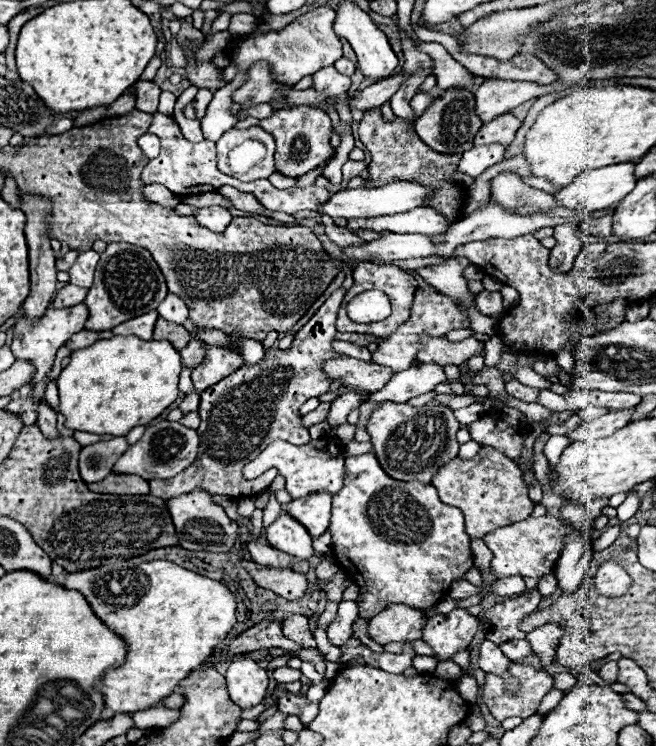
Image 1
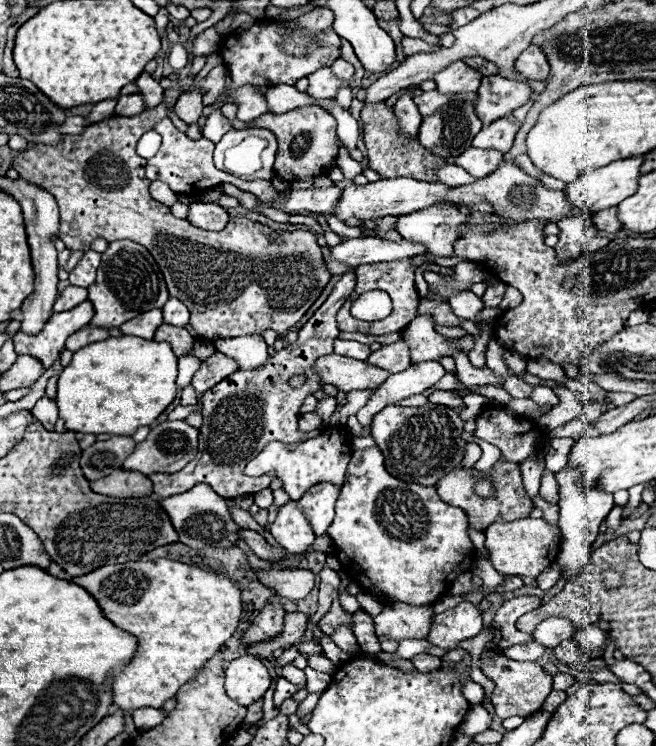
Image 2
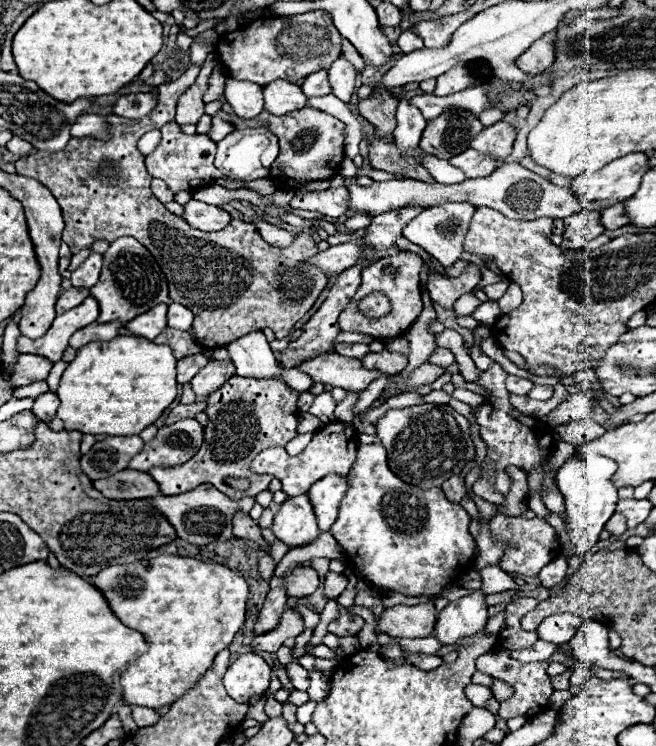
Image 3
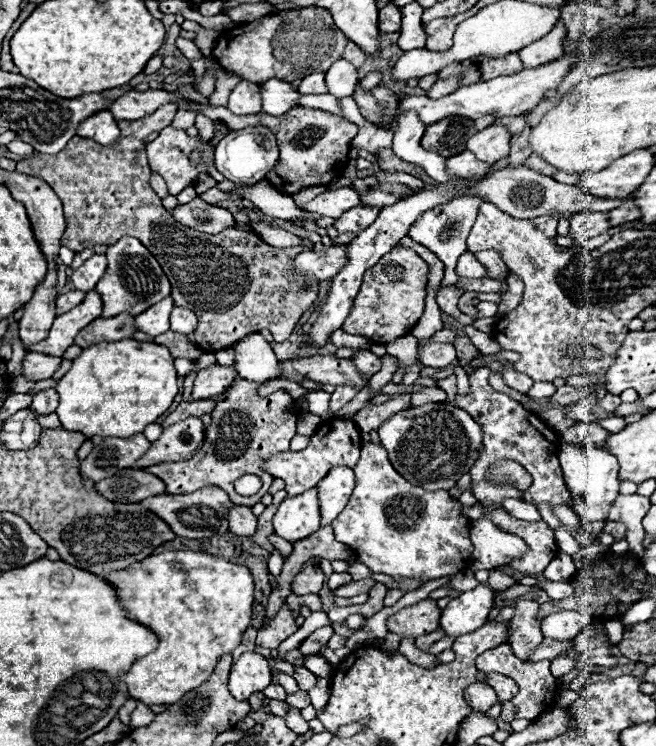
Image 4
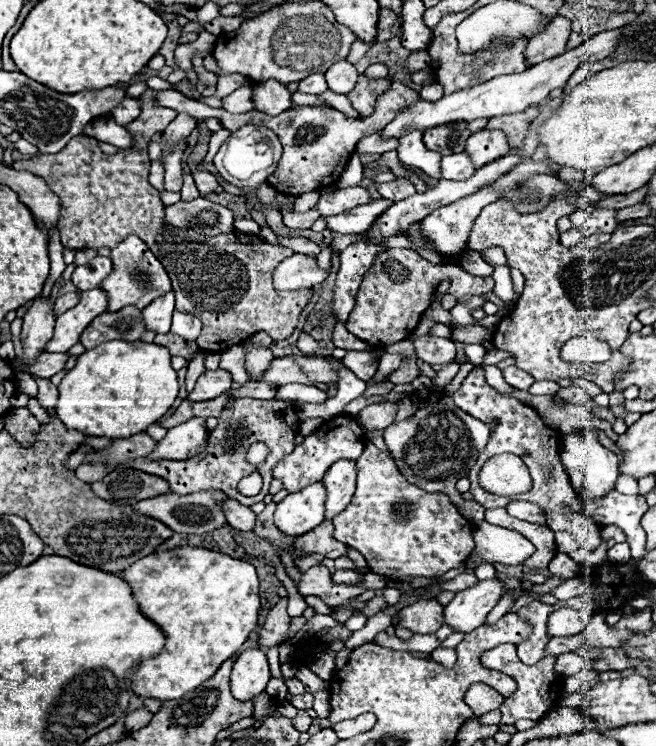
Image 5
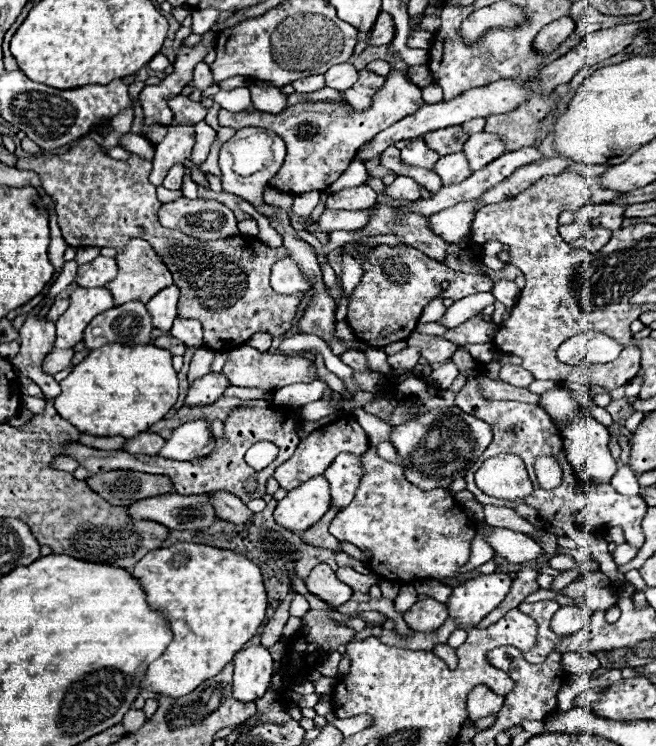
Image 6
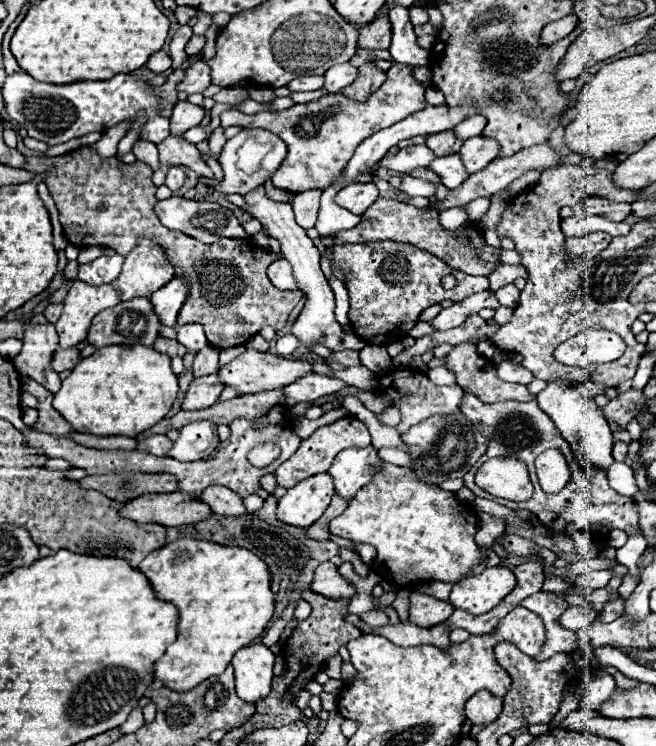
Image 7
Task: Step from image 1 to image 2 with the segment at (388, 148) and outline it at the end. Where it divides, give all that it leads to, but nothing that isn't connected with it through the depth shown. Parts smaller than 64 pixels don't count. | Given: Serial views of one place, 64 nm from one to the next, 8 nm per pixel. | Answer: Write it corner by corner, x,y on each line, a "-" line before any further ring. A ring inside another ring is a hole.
376,102
376,104
364,104
362,108
362,134
364,134
364,144
368,148
368,166
376,170
382,178
398,178
398,176
410,176
414,180
432,180
438,182
436,178
436,168
444,162
454,162
454,158
442,160
434,154
430,154
426,148
420,146
418,140
406,140
398,132
398,120
386,102

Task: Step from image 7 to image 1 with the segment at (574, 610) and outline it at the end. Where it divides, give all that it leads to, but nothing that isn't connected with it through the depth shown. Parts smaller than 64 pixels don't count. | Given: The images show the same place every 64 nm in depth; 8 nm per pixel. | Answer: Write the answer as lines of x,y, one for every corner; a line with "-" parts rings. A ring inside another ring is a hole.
548,622
532,632
528,632
526,640
532,644
536,656
540,658
542,664
552,664
554,660
554,652
558,646
558,640
564,636
564,630
560,624
556,622

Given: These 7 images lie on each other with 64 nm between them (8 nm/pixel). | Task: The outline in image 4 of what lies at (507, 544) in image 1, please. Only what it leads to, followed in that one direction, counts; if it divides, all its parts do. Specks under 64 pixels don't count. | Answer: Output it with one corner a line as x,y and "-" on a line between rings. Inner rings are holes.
496,508
488,516
490,516
492,524
496,524
498,528
502,528
506,532
518,534
530,546
528,554
512,560
510,566
514,570
520,570
524,574
540,574
550,564
550,560
554,560
558,556
554,530
546,522
518,520
518,518
512,518
504,508

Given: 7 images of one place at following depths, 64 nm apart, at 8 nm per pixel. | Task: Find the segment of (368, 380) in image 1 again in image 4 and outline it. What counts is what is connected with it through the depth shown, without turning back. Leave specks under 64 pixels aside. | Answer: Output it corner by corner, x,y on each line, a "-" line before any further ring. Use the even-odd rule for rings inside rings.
310,356
310,358
294,358
294,360
280,360
280,380
314,380
320,384
356,384
358,388
366,386
368,380
364,380
354,364
346,358
336,358
336,356

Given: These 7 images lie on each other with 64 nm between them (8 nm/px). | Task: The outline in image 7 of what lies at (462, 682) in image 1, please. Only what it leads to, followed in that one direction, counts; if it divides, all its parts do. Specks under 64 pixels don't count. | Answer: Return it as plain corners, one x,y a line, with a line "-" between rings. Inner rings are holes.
486,690
476,692
468,702
466,702
466,718
476,724
476,726
488,726
492,724
500,712
502,712
502,698
492,696

